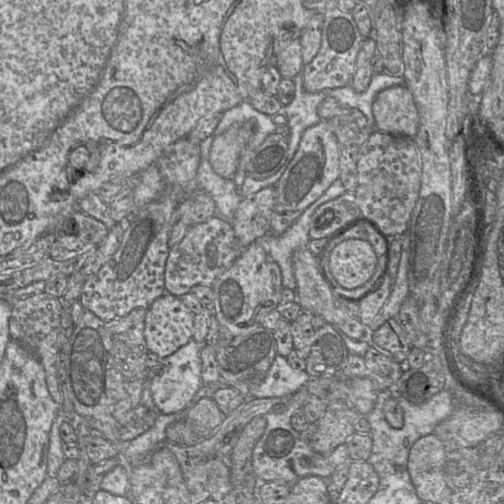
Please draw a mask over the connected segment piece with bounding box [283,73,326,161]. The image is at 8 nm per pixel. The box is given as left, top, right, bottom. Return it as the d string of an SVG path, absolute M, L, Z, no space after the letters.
M298 73L292 79L295 84L294 98L288 105L283 106L283 113L287 118L287 125L290 129L290 136L287 140L288 161L295 155L303 132L321 121L317 109L326 97L324 92L308 92L304 88L302 73Z

